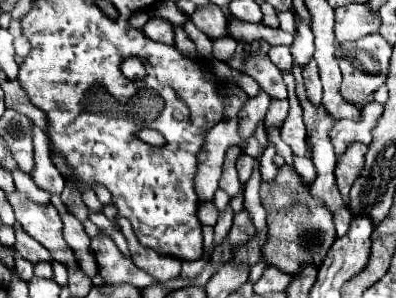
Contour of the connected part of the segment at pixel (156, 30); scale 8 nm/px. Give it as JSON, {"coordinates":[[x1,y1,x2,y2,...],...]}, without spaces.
{"coordinates":[[149,19,141,31,153,41,173,45,173,27,165,19]]}

